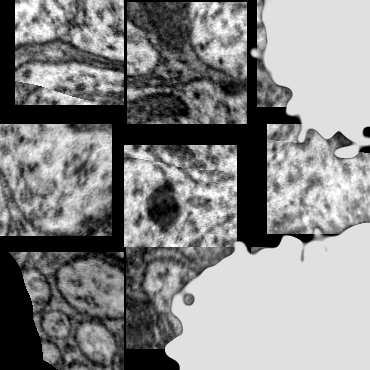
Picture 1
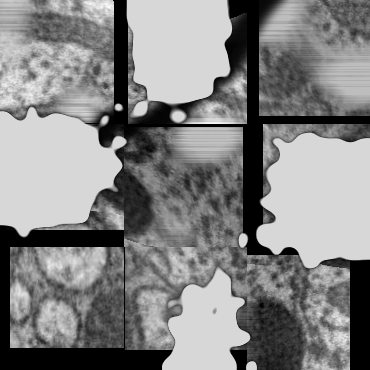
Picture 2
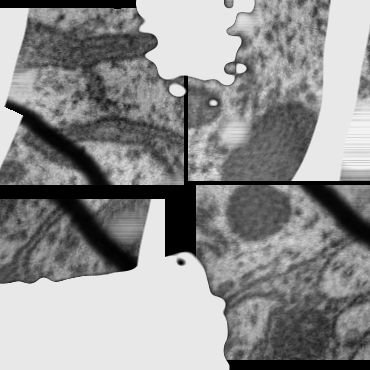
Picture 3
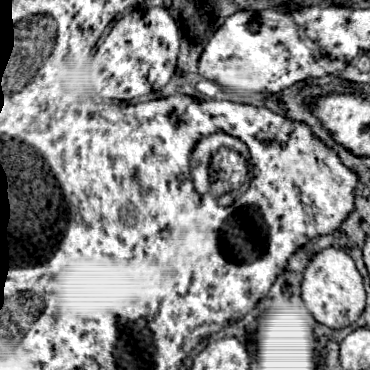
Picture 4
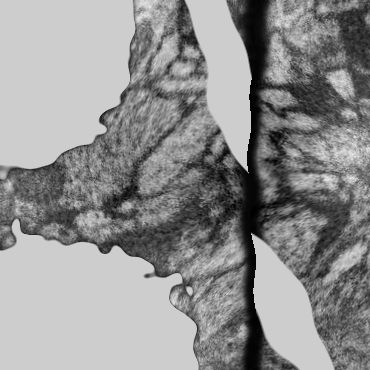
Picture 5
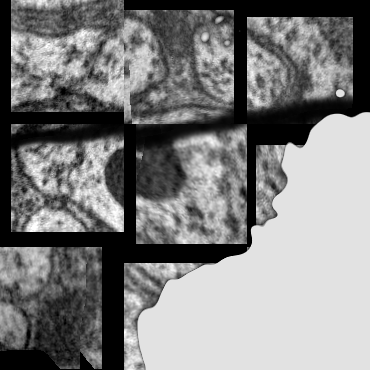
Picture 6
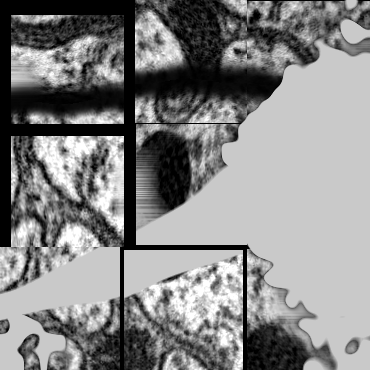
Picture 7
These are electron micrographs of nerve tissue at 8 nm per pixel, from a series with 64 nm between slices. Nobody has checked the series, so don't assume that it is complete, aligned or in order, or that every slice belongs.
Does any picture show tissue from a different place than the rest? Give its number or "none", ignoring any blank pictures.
5

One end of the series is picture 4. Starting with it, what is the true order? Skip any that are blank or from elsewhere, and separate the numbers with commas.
4, 7, 6, 2, 3, 1

